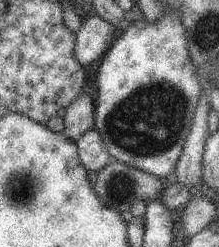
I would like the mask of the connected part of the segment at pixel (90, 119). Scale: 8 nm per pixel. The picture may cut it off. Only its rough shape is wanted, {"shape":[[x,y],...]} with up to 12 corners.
{"shape":[[81,92],[66,107],[62,134],[75,144],[93,129],[93,97]]}

